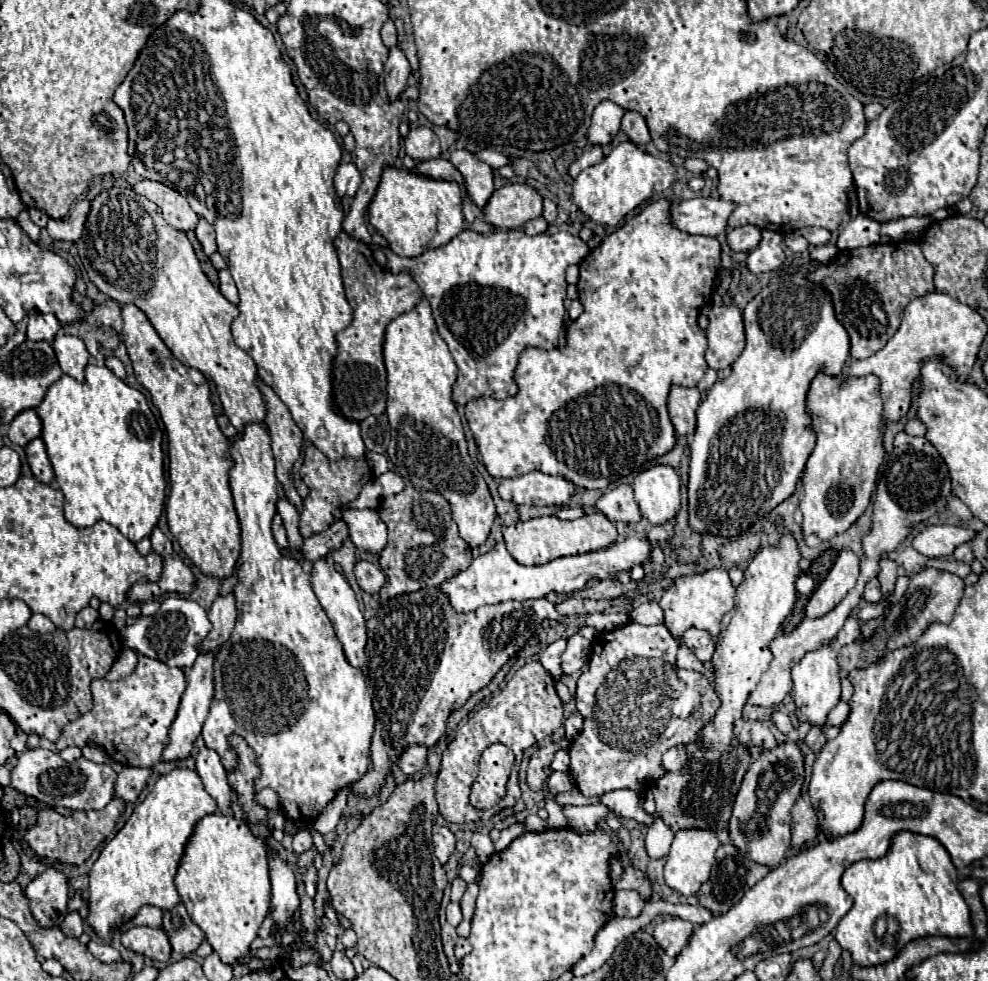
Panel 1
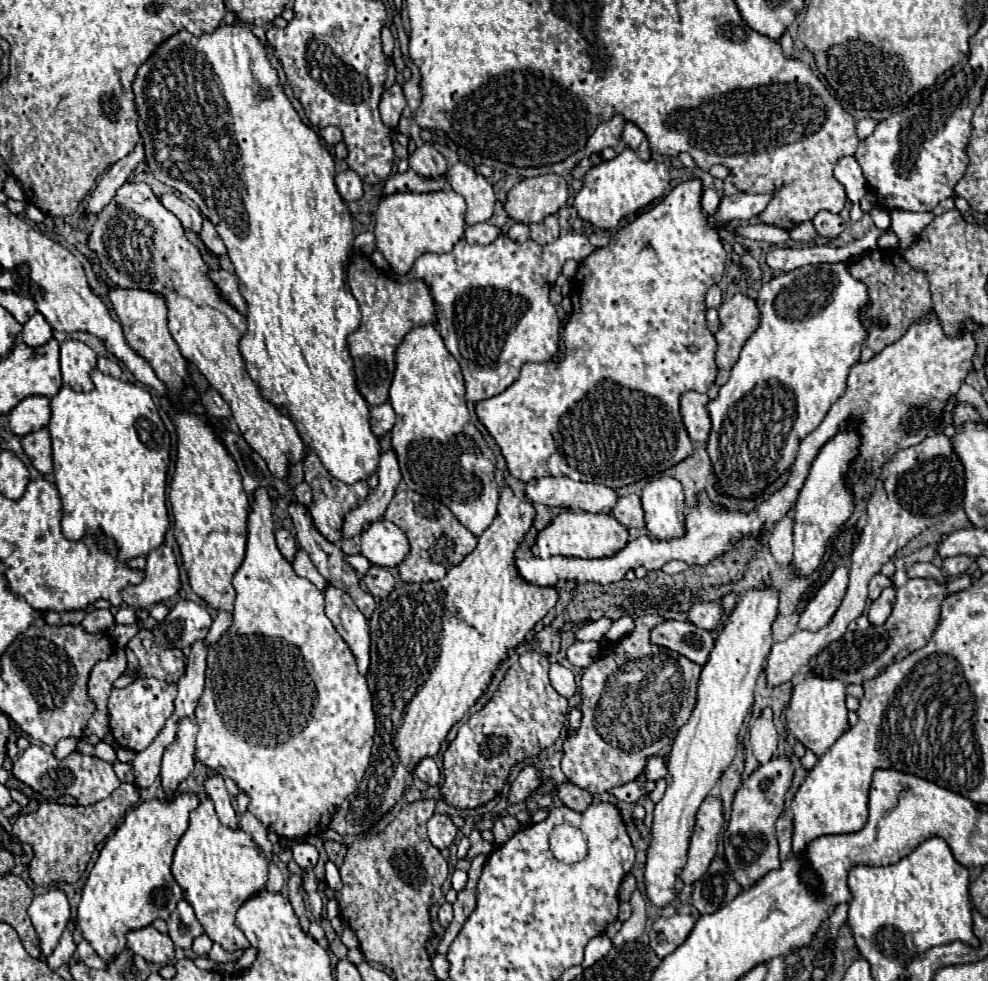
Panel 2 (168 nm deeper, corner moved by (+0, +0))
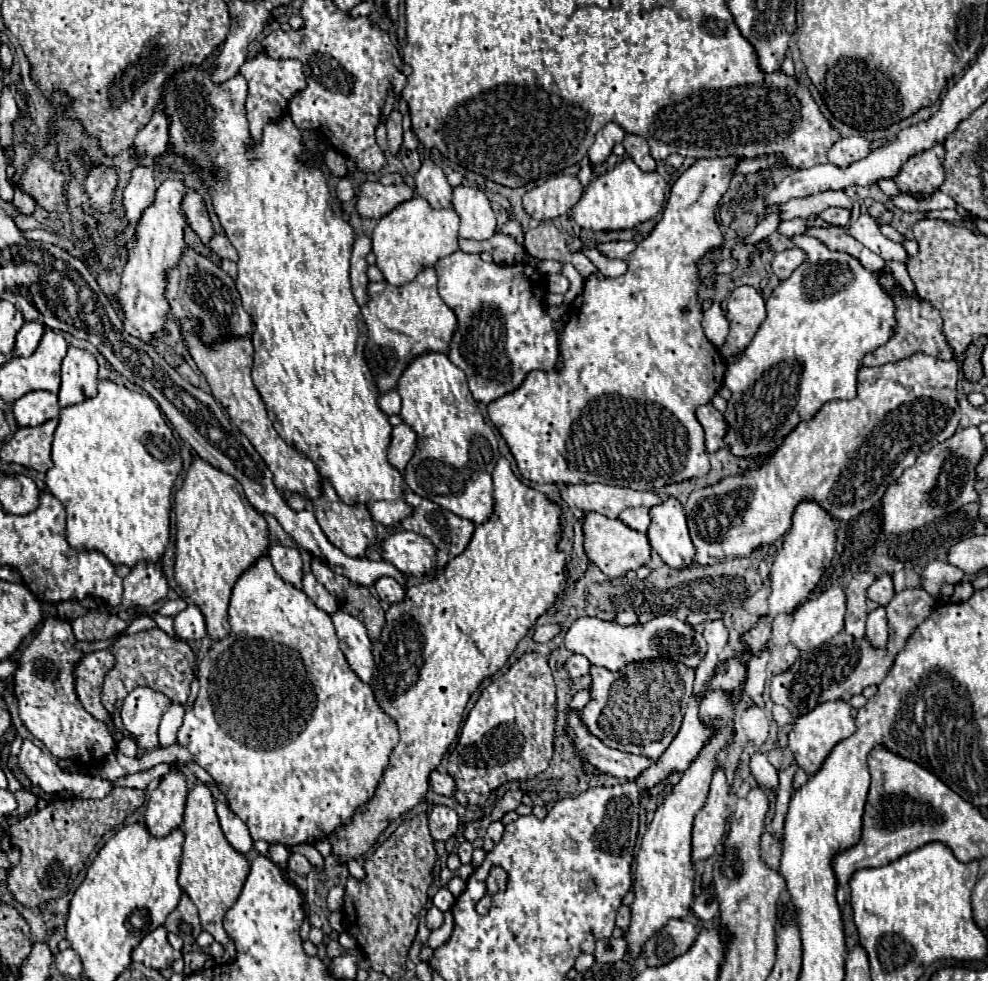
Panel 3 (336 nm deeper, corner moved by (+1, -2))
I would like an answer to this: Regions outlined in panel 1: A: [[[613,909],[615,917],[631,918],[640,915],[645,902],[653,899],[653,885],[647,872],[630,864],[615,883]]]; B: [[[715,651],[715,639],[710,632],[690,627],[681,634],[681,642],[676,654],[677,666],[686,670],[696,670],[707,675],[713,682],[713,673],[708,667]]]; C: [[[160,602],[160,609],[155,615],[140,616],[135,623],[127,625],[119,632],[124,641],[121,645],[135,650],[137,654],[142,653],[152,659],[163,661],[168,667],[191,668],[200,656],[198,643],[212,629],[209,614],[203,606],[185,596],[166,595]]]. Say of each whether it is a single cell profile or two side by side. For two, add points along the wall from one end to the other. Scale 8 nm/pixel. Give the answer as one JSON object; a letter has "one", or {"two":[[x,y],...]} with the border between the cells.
{"A":{"two":[[615,890],[634,890],[644,902]]},"B":{"two":[[680,643],[694,655],[707,665]]},"C":"one"}

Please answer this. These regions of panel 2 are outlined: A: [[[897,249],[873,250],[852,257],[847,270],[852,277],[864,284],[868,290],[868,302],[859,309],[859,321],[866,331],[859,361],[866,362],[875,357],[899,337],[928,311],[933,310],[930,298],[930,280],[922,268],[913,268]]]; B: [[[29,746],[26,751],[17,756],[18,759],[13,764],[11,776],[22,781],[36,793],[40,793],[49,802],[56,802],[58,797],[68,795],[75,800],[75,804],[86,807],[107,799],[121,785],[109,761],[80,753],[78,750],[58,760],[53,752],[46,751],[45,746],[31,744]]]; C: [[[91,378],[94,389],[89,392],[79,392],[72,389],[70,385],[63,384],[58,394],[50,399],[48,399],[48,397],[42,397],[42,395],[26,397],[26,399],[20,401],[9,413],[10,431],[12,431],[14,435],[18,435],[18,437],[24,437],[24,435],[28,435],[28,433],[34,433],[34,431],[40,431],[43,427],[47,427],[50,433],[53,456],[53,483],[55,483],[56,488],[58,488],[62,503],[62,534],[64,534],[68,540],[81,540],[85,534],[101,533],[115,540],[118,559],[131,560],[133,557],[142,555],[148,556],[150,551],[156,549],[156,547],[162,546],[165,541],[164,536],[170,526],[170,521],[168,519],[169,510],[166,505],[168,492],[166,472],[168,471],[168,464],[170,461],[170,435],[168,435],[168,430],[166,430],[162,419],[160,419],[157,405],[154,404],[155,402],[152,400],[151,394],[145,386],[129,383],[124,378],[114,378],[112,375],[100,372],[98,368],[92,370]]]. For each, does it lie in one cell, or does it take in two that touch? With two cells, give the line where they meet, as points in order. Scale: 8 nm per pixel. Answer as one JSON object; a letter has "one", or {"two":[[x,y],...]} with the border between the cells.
{"A":"one","B":"one","C":{"two":[[50,399],[50,416],[47,426]]}}

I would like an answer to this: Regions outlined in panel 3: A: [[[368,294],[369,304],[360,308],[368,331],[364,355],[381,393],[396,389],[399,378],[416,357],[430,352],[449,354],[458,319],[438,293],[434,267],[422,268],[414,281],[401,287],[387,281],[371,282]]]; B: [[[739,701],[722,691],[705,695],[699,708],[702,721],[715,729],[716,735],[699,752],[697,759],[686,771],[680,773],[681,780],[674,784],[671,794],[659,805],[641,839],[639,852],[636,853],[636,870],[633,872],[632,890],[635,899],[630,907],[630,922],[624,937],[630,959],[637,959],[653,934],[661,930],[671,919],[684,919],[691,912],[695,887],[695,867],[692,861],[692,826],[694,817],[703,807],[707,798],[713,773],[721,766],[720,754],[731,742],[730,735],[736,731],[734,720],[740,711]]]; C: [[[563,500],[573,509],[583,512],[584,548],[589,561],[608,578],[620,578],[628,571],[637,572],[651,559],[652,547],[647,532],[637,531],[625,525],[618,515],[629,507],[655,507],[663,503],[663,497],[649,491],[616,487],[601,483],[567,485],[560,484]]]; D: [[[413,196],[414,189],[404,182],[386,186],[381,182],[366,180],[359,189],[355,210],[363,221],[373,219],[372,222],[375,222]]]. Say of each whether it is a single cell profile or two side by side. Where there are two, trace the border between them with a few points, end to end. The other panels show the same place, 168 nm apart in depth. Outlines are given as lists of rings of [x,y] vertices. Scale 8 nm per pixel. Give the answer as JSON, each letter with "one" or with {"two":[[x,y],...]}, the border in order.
{"A":"one","B":"one","C":{"two":[[583,514],[593,511],[605,514],[611,518],[617,518]]},"D":"one"}

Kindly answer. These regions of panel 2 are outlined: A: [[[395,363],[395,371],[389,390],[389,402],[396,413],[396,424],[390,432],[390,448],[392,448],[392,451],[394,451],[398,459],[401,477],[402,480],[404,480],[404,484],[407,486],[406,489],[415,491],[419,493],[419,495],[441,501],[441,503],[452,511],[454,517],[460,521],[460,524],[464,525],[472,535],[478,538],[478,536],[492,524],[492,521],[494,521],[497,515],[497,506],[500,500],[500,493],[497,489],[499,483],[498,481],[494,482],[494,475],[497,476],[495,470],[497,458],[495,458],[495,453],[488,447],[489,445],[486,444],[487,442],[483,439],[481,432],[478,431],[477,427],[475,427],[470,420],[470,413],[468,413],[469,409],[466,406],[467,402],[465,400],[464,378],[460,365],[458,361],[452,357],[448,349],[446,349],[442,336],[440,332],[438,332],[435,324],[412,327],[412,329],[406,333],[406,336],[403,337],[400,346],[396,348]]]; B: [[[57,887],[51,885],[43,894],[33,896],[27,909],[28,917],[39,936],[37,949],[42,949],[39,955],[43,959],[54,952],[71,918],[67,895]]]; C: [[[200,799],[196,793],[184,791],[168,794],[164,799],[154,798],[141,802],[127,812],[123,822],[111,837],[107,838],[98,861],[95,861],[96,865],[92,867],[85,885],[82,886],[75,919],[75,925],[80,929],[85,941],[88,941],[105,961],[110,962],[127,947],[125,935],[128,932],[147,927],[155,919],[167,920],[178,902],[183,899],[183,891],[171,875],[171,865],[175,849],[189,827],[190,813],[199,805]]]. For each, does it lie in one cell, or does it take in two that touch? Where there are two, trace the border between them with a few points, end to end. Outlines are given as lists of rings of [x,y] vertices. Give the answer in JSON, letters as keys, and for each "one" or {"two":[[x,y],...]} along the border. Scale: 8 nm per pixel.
{"A":"one","B":"one","C":"one"}

